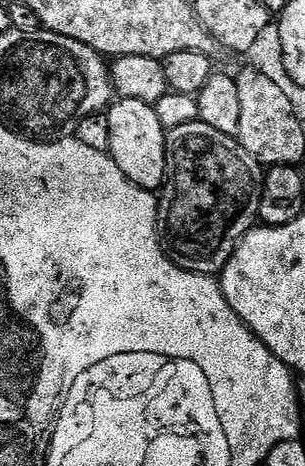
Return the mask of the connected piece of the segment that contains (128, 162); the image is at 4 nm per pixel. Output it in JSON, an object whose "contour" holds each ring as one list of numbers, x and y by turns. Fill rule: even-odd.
{"contour":[[120,98,107,111,110,121,109,154,123,173,138,187,157,191,167,167,166,128,156,108,139,98]]}

